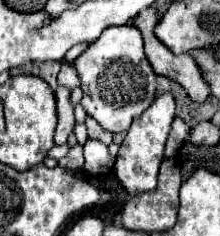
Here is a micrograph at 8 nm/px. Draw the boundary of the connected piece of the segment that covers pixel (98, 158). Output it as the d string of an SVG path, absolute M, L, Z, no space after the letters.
M89 139L89 141L85 143L85 167L83 167L83 169L85 169L91 177L101 175L101 169L103 169L103 167L111 169L111 167L113 167L113 161L115 161L115 157L109 153L107 145L103 145L103 143L95 141L95 139Z

